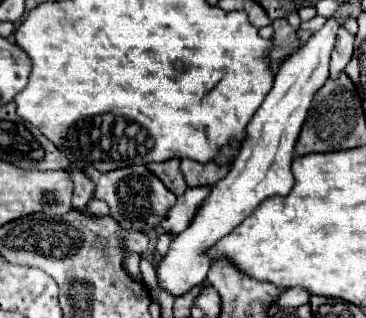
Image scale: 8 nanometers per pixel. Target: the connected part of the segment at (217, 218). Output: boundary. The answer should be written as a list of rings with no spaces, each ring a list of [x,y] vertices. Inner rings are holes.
[[[329,18],[325,26],[317,30],[297,54],[281,64],[271,92],[267,94],[247,128],[247,138],[243,140],[239,156],[235,158],[229,174],[215,186],[211,186],[209,196],[197,208],[187,230],[173,238],[169,252],[159,262],[157,278],[163,292],[177,298],[203,284],[211,264],[211,256],[207,254],[207,250],[215,246],[223,236],[231,234],[233,228],[239,226],[265,198],[287,196],[291,192],[295,182],[291,174],[293,148],[307,118],[313,94],[329,78],[329,60],[337,38],[337,28],[339,22],[335,22],[335,18]]]

